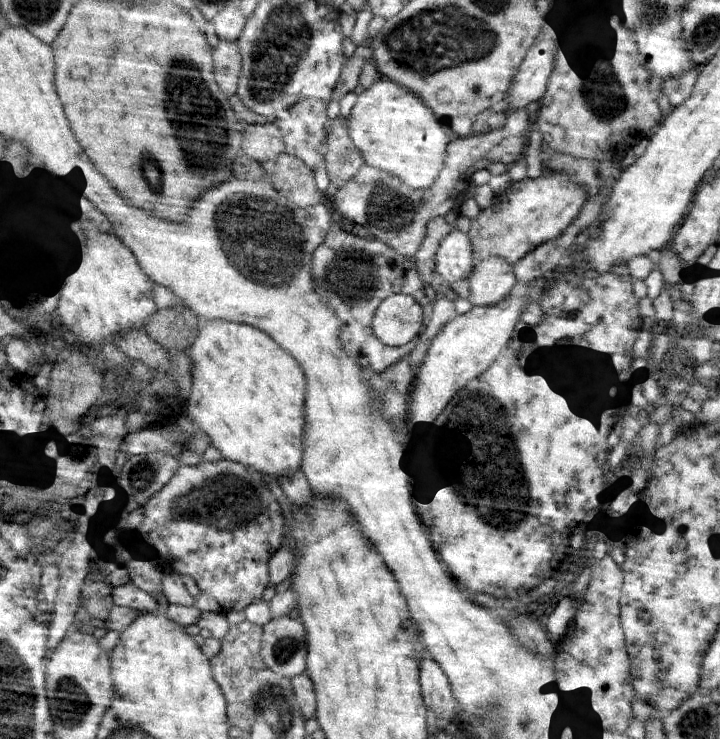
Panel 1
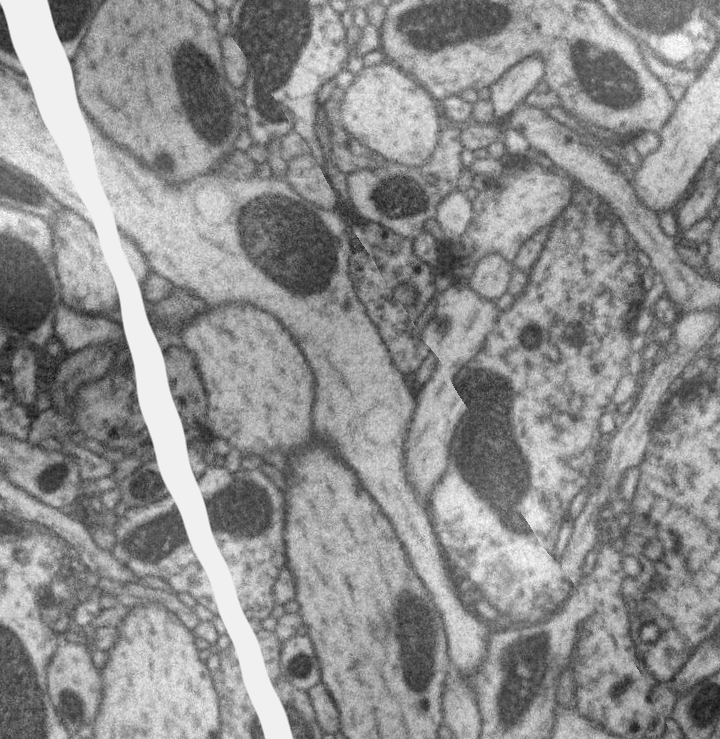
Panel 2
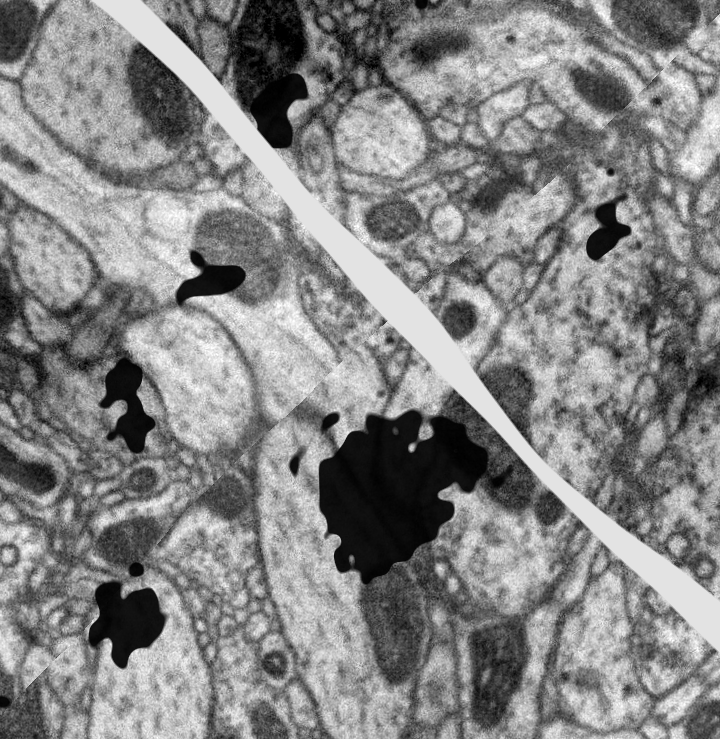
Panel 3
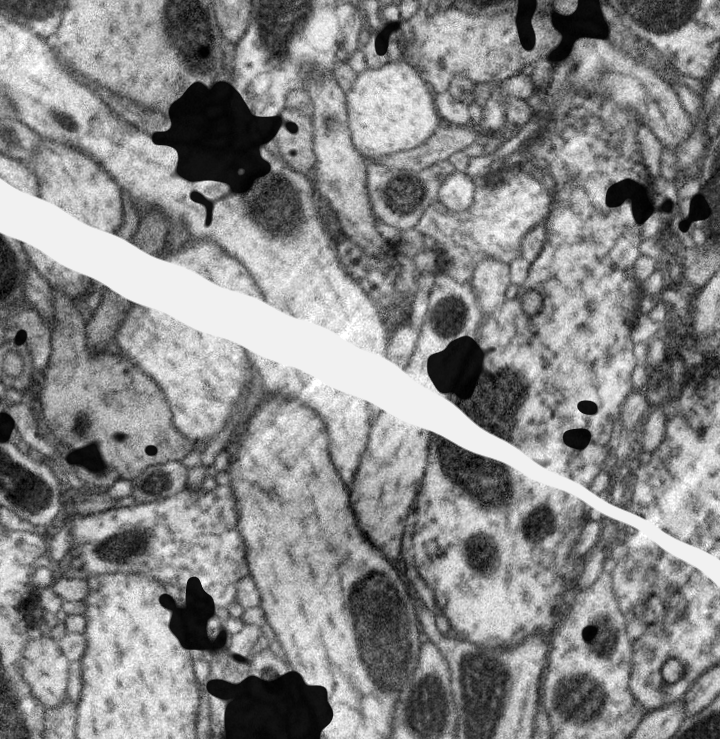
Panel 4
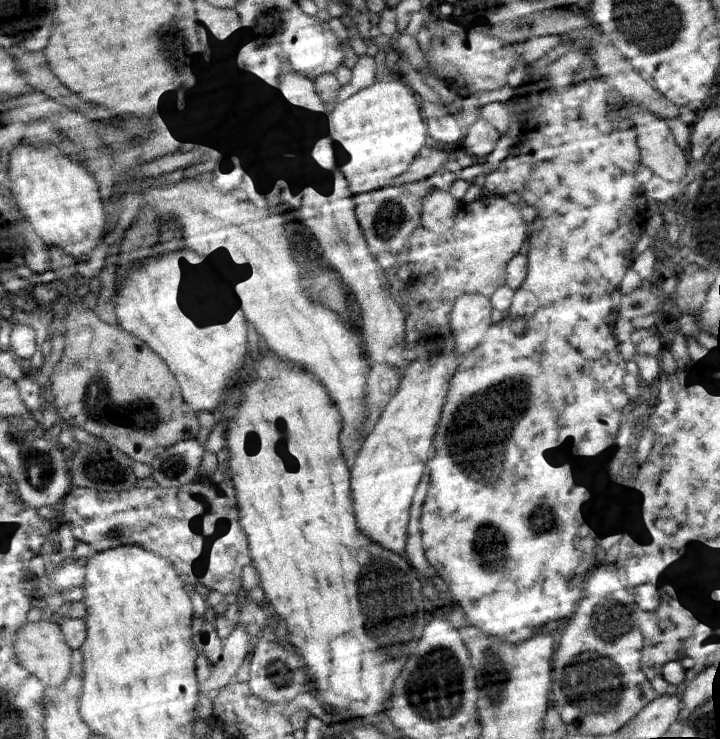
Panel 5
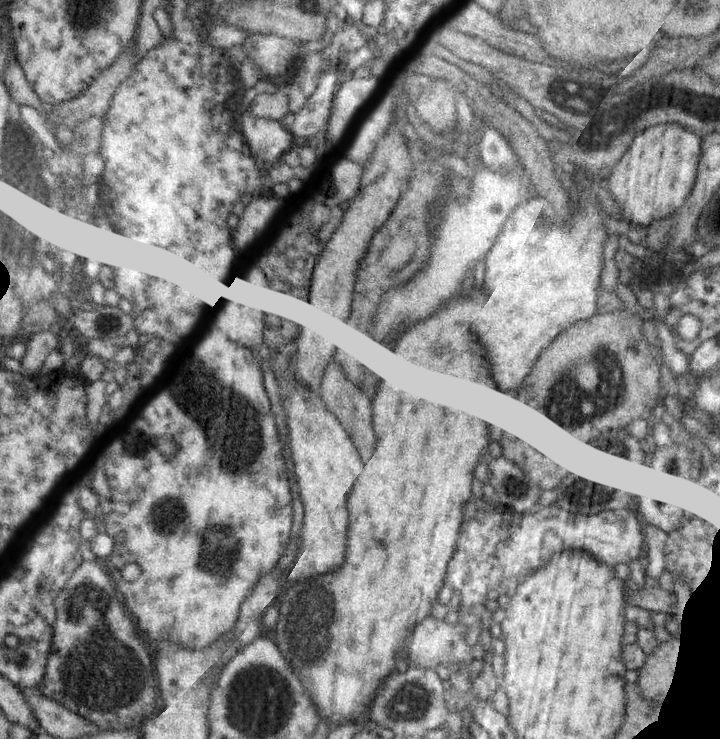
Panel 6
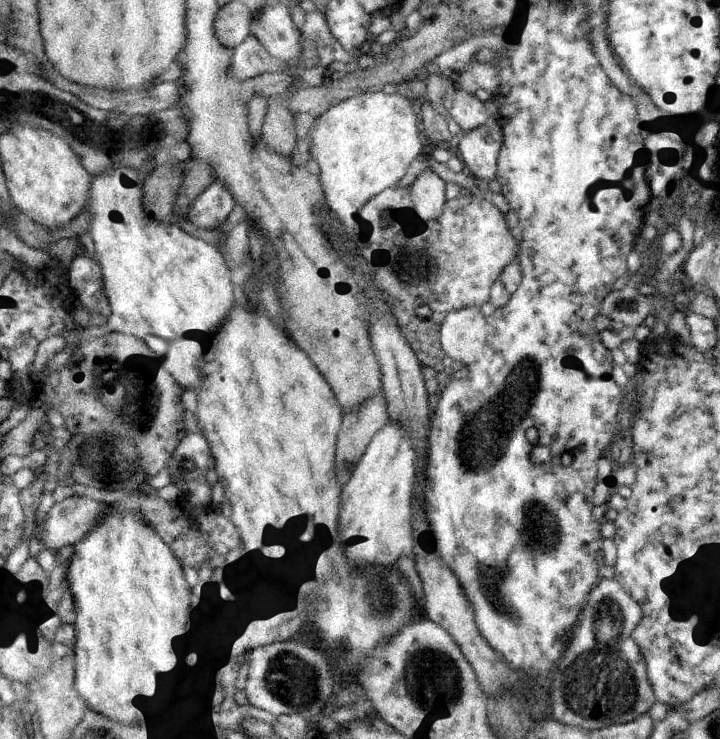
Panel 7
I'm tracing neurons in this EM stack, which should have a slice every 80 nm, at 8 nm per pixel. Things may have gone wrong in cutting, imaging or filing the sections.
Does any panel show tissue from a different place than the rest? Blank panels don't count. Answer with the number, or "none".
none

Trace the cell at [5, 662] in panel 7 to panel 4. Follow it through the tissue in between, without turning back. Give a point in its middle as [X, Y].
[45, 668]

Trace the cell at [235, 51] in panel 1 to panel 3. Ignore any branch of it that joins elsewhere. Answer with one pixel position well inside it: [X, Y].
[215, 40]

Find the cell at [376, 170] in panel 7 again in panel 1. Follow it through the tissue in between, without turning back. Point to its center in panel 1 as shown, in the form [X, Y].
[395, 131]

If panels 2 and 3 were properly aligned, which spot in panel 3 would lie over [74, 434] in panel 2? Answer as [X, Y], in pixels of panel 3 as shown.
[68, 429]

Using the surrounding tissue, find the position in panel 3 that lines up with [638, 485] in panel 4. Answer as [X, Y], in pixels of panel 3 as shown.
[653, 471]

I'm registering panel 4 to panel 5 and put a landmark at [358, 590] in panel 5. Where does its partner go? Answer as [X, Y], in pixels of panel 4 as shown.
[350, 605]

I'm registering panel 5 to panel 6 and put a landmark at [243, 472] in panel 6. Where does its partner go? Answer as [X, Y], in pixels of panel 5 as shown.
[470, 476]

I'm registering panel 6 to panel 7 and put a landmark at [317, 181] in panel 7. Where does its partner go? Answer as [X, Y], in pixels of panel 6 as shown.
[398, 142]

